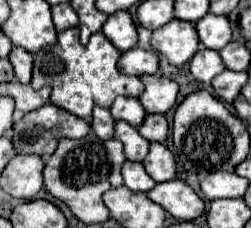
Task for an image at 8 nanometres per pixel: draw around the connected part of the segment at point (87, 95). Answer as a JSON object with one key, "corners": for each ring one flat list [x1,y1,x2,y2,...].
{"corners":[[67,28,59,32,57,44,43,48,35,56,33,66,33,88,51,86,51,102,75,116,91,120,93,106,111,108,117,96,139,96,143,90,143,82,137,76,125,76,117,70,121,52,103,36,103,32,95,32,87,46,79,42,79,28]]}

